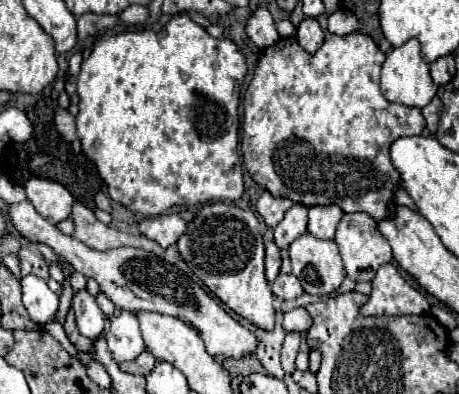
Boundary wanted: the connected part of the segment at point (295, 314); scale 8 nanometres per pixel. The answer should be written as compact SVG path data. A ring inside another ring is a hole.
M294 308L290 312L284 314L284 330L298 330L298 332L308 332L308 328L312 326L312 316L308 314L306 308Z

